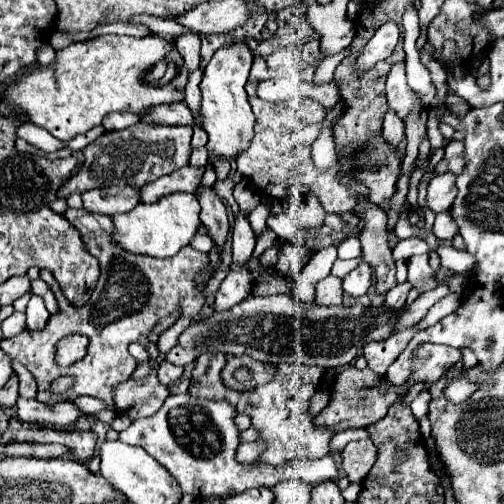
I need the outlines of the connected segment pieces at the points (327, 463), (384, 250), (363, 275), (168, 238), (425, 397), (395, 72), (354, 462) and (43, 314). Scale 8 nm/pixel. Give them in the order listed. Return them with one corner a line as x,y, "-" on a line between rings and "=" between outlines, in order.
172,394
164,406
150,418
134,420
120,440
130,446
142,446
154,460
158,460
180,484
184,494
196,498
234,496
260,486
274,486
278,482
300,478
308,484
330,480
338,476
338,468
330,456
318,460
296,460
288,466
268,466
262,462
236,462
236,448
240,446
240,430
234,424
236,408
224,400
206,400
190,394
=
360,198
358,206
364,208
364,230
360,234
360,242
362,242
362,252
364,252
364,260
372,266
374,276
376,276
376,292
378,294
386,294
392,286
396,286
396,268
394,268
394,260
392,260
392,250
388,246
388,216
384,210
368,206
366,198
=
360,262
350,274
344,276
344,292
350,296
364,296
370,286
370,266
366,262
=
168,194
166,198
160,198
160,202
154,204
136,204
130,212
112,216
114,222
114,234
112,240
122,250
128,250
132,254
144,254
152,258
170,258
180,248
188,246
192,236
198,232
200,226
200,204
194,194
=
422,390
422,392
414,398
414,402
410,404
410,408
412,408
412,412
414,412
414,416
416,416
418,424
420,424
420,430
422,430
424,440
428,440
428,436
430,436
430,432
432,432
430,422
428,422
428,404
430,404
430,392
428,392
428,390
=
398,62
398,64
392,66
388,80
386,80
386,94
388,94
388,106
400,118
406,118
408,112
410,112
410,106
414,102
420,102
420,94
412,92
412,88
406,84
404,62
=
364,438
364,440
350,442
340,454
342,454
342,468
348,476
348,480
362,482
366,478
366,474
370,472
370,468
374,466
378,450
372,444
372,440
=
32,296
26,306
26,328
28,330
43,330
50,313
44,306
40,296

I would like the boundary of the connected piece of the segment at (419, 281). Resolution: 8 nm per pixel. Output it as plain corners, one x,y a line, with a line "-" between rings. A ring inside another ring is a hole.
428,254
412,256
408,260
408,280
420,294
438,286
438,282
434,280
434,270
428,266

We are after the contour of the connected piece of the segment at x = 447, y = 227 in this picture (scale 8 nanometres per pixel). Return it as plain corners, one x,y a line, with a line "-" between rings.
442,212
436,216
436,224
434,224
434,234
440,238
440,240
452,240
456,236
458,228
450,216
450,212

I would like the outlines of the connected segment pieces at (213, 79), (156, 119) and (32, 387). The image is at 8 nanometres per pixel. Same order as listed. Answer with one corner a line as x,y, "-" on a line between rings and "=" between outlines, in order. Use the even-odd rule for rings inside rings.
230,44
226,48
220,48
210,64
204,70
204,78
200,82
202,90
202,104
200,104
200,124
208,134
208,152
212,156
220,156
228,162
238,158
240,152
248,148
248,140
252,140
254,134
254,114
248,104
246,94
246,80
252,66
252,54
244,44
=
172,102
168,106
154,106
150,108
148,116
142,116
142,122
148,124
166,124
166,126
192,126
194,116
192,110
184,102
=
16,358
10,360
10,366
18,374
18,380
20,380
20,396
34,398
36,396
36,380
32,380
32,374
24,366
20,366
20,362
16,362

